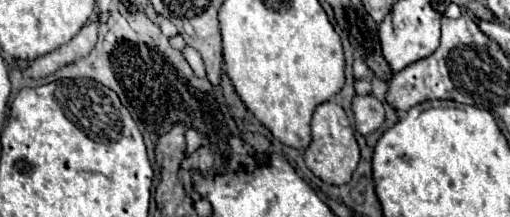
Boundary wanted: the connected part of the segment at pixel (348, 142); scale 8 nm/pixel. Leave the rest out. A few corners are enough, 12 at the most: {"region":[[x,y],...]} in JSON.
{"region":[[332,101],[312,115],[308,169],[330,185],[350,181],[360,149]]}

